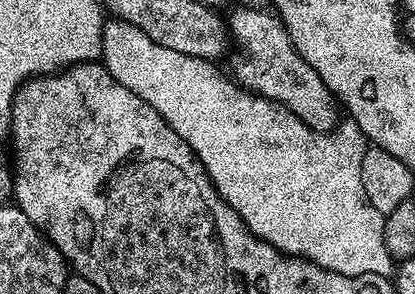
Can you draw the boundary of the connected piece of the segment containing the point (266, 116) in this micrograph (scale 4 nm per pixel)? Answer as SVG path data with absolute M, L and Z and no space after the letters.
M118 19L106 20L100 60L106 71L123 83L127 91L135 91L139 99L151 103L151 107L167 119L179 139L183 139L203 163L221 198L245 220L250 233L259 241L274 245L288 256L314 261L319 267L339 275L362 277L394 272L393 256L387 251L387 243L383 243L385 214L371 207L367 191L363 191L361 164L367 138L353 120L342 120L336 129L327 133L315 131L276 101L241 88L226 74L225 78L212 60L192 58L161 47L139 27Z

